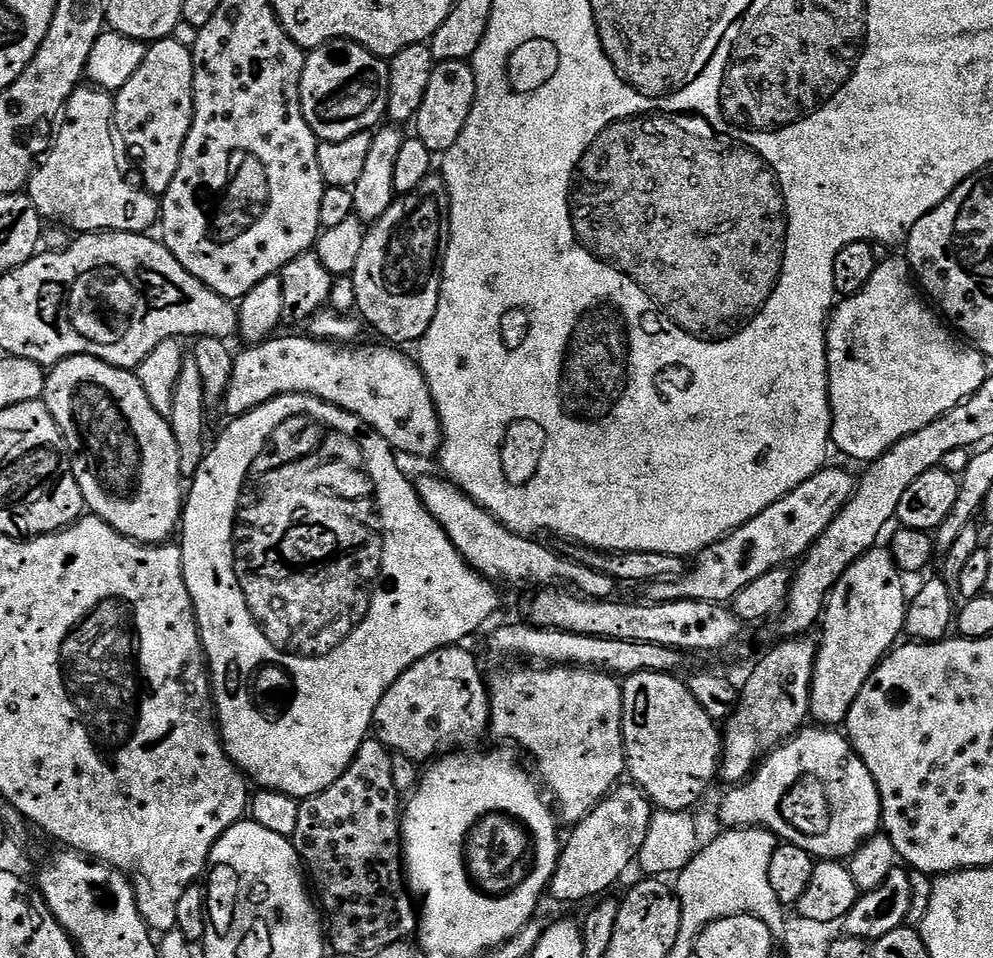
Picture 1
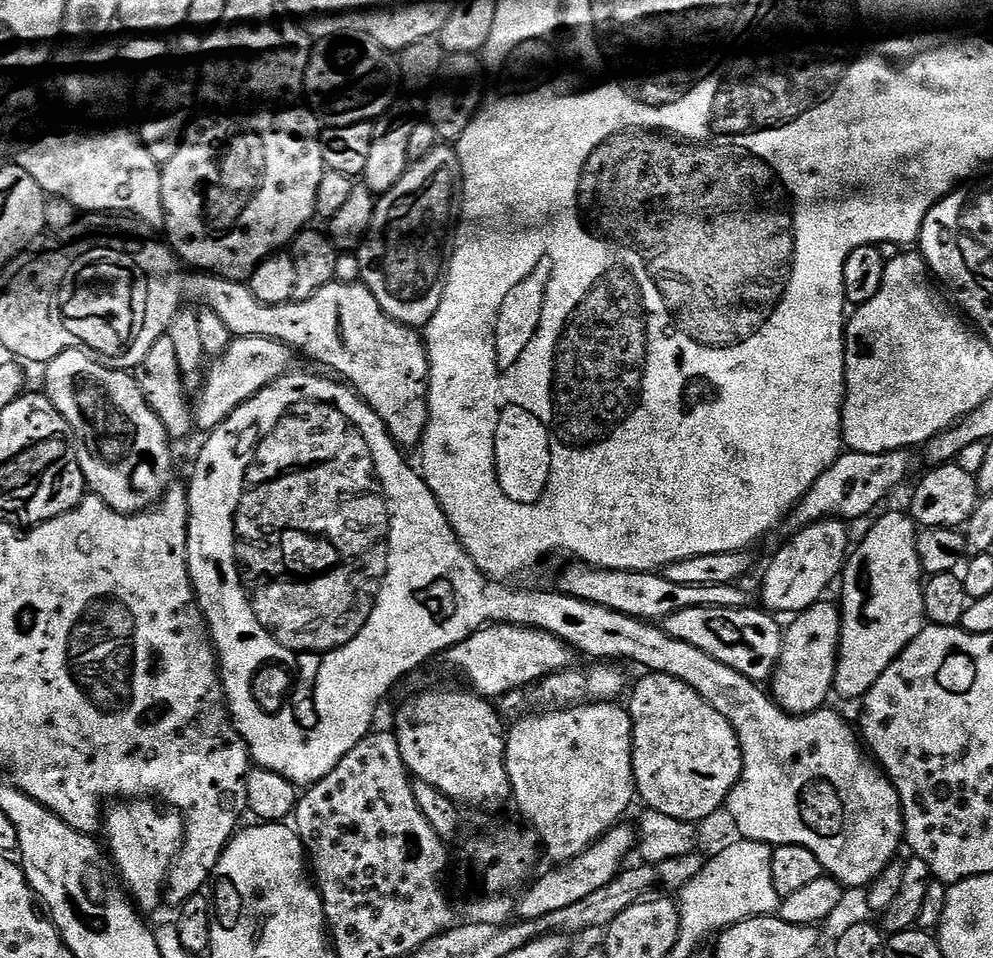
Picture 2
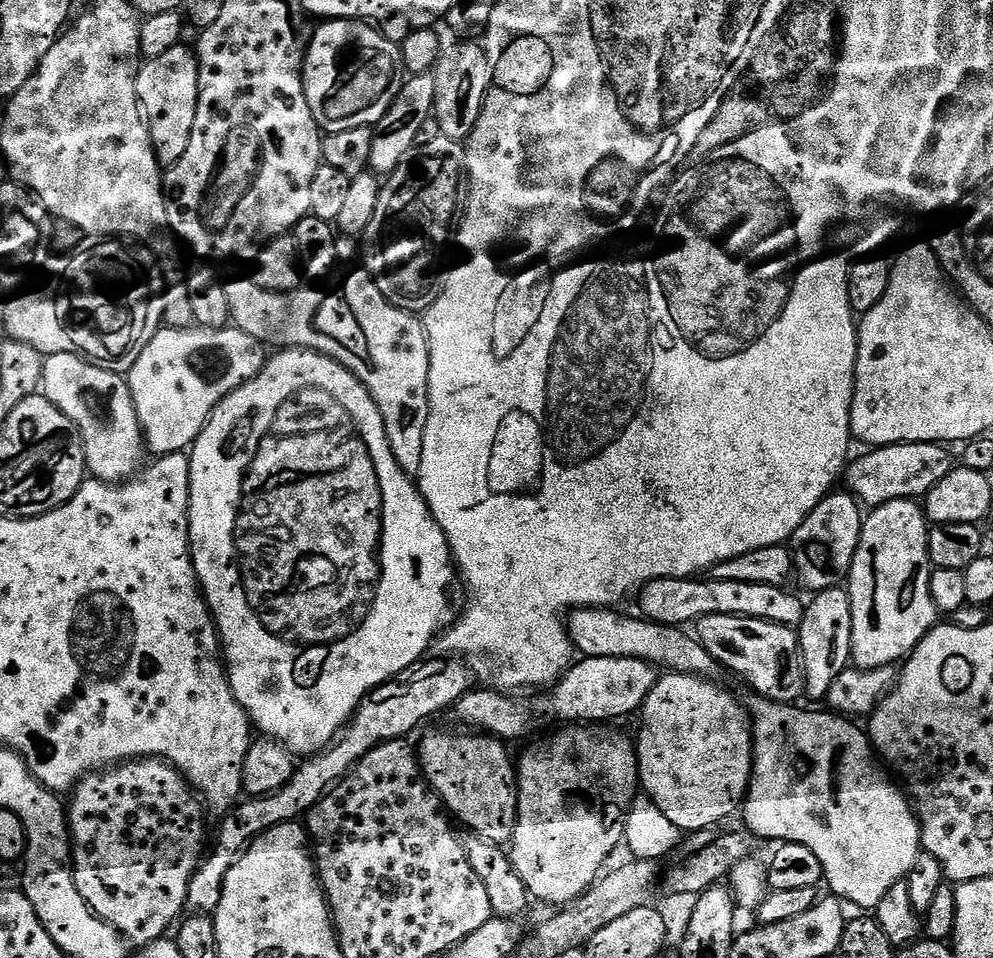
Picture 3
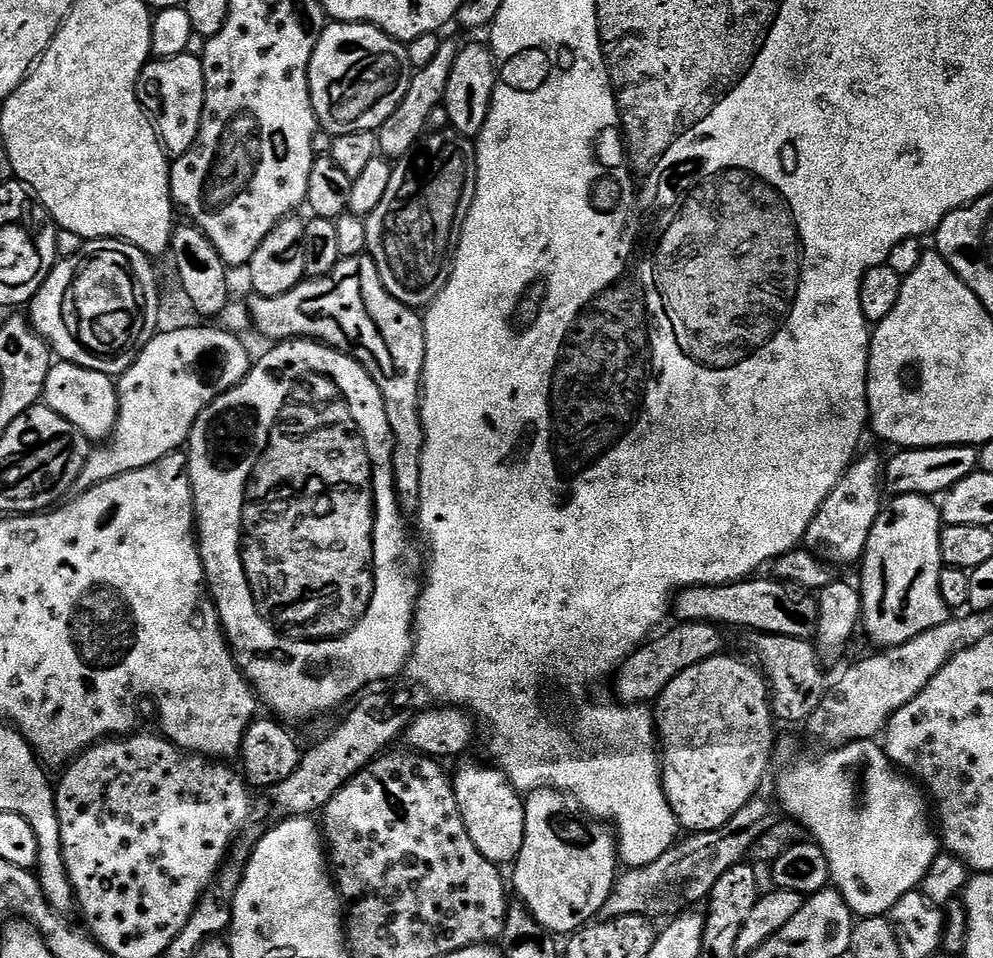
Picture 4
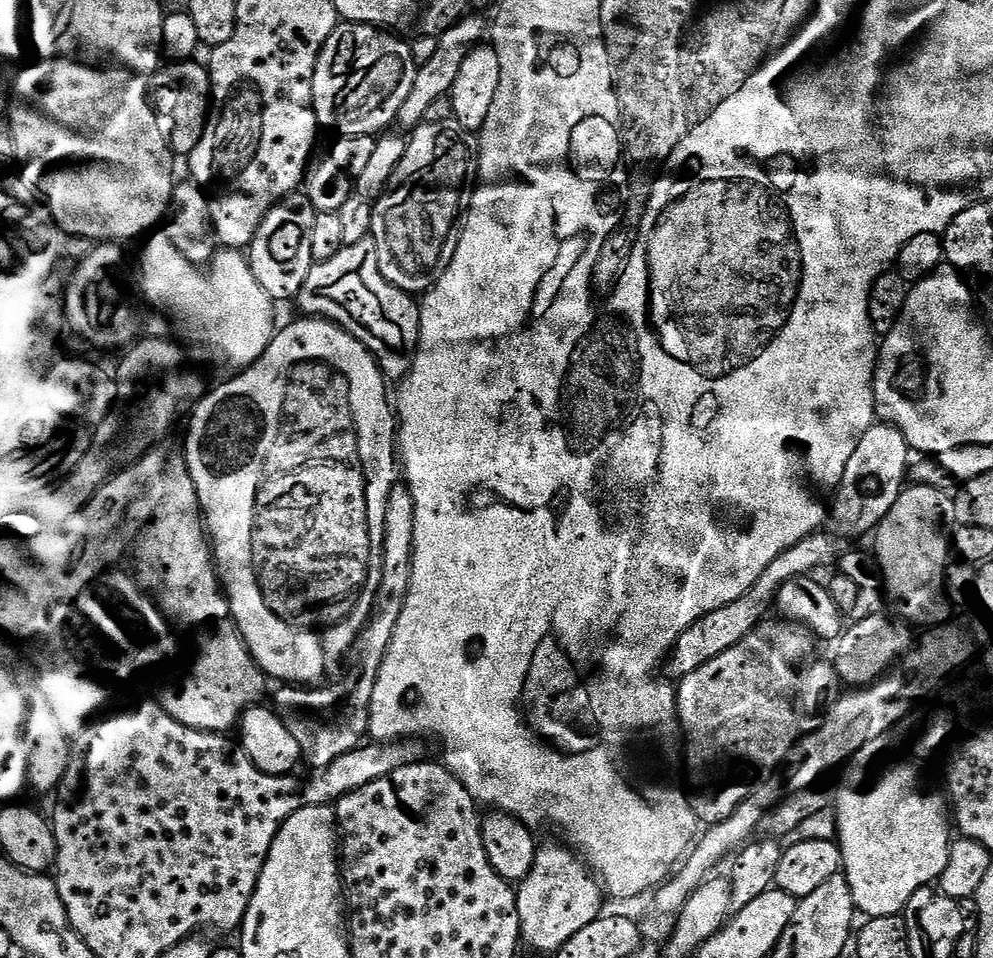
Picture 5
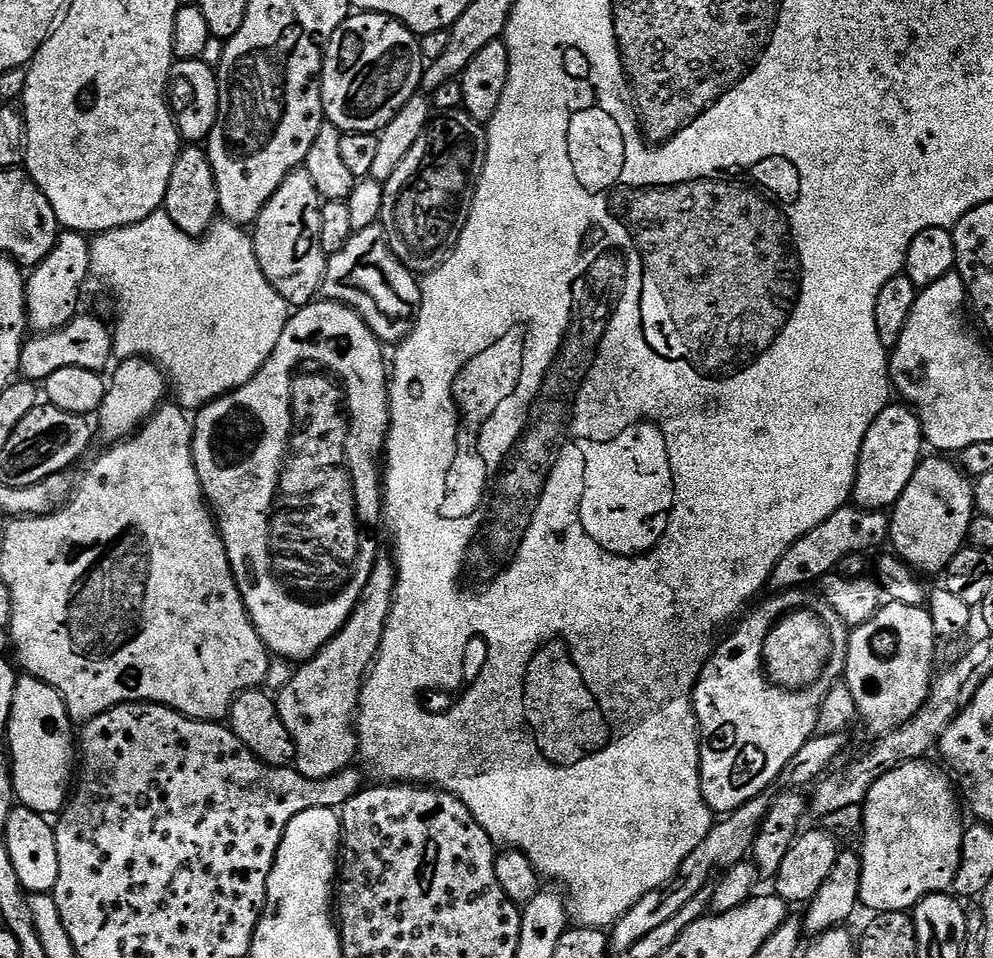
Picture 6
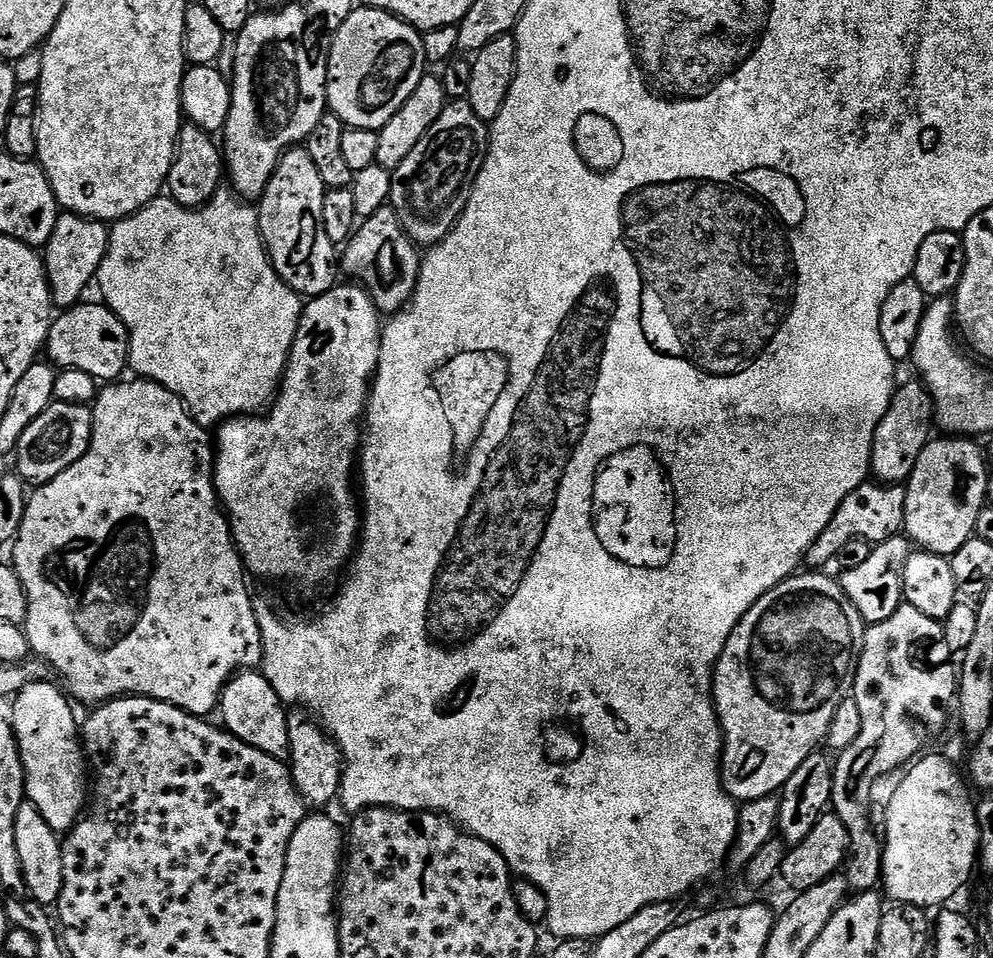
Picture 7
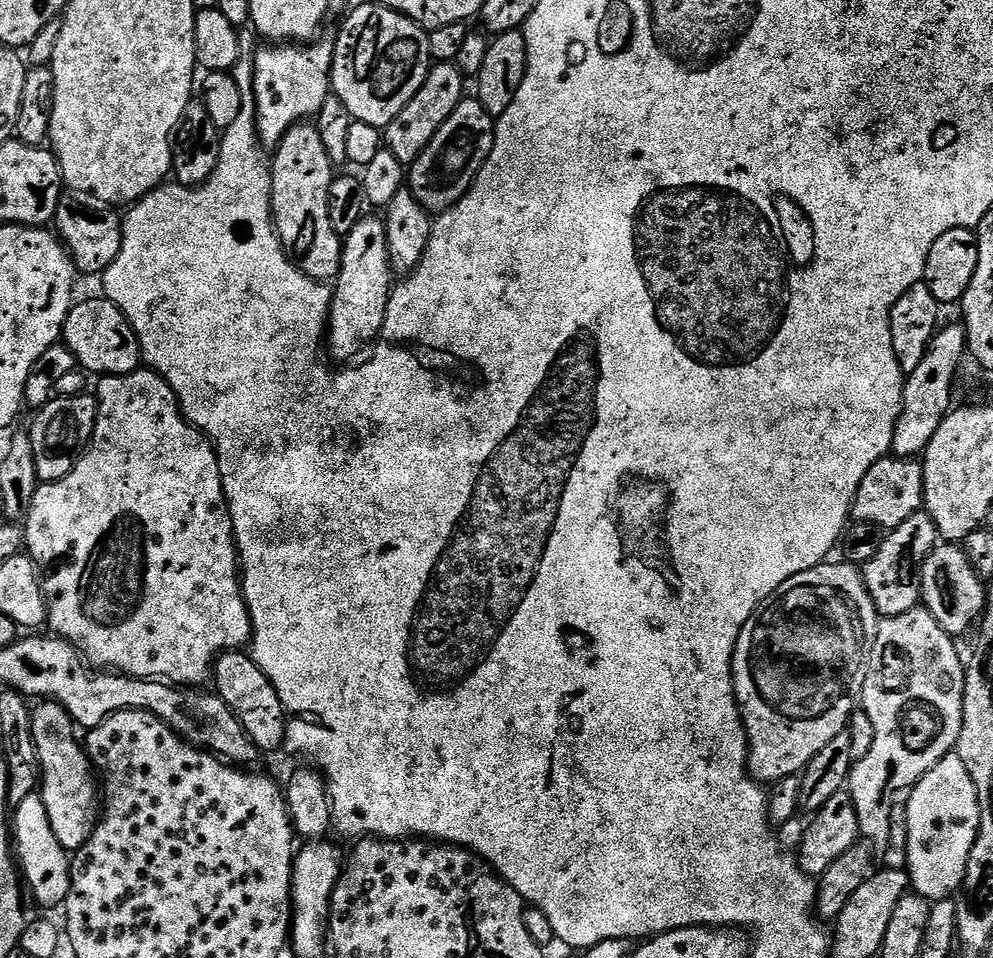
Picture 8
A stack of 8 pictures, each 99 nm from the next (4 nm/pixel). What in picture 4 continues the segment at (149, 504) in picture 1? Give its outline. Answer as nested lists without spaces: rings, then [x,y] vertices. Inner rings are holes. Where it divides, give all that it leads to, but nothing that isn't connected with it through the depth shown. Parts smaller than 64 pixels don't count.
[[[53,363],[46,378],[43,403],[62,418],[66,418],[66,422],[78,426],[78,430],[82,430],[82,434],[89,442],[107,441],[116,429],[118,418],[116,384],[113,377],[98,370],[86,370],[77,364]]]

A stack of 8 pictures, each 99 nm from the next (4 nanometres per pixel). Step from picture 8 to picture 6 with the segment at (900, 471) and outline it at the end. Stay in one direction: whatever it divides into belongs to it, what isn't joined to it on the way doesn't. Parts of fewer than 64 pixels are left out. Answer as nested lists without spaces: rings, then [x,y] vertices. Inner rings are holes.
[[[855,506],[839,508],[826,522],[814,526],[810,534],[798,538],[772,571],[770,588],[773,593],[804,590],[815,585],[823,576],[831,576],[844,558],[851,555],[872,554],[890,540],[890,516],[884,510],[865,510]]]

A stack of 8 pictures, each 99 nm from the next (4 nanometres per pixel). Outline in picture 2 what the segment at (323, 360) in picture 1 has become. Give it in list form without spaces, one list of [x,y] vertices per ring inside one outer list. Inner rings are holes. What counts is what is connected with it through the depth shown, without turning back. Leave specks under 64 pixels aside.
[[[253,336],[235,337],[226,354],[215,357],[207,365],[204,387],[195,397],[195,400],[197,399],[196,424],[201,428],[201,433],[214,431],[222,421],[230,418],[230,414],[234,414],[234,410],[238,410],[238,406],[254,398],[254,394],[270,386],[279,376],[288,375],[290,371],[288,356],[290,356],[290,349],[277,340]]]

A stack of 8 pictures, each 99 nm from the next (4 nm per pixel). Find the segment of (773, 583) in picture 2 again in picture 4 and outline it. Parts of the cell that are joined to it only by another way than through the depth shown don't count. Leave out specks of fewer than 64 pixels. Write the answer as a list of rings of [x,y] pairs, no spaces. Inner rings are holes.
[[[863,456],[853,460],[852,465],[844,471],[844,476],[838,482],[838,486],[834,486],[834,490],[830,490],[826,502],[822,502],[818,514],[814,514],[804,535],[803,547],[815,554],[819,560],[823,560],[825,564],[841,566],[840,564],[854,563],[853,565],[855,565],[863,557],[866,542],[870,538],[870,530],[874,530],[874,522],[880,517],[882,511],[880,488],[882,492],[882,477],[886,464],[883,459],[879,460],[876,456]]]

